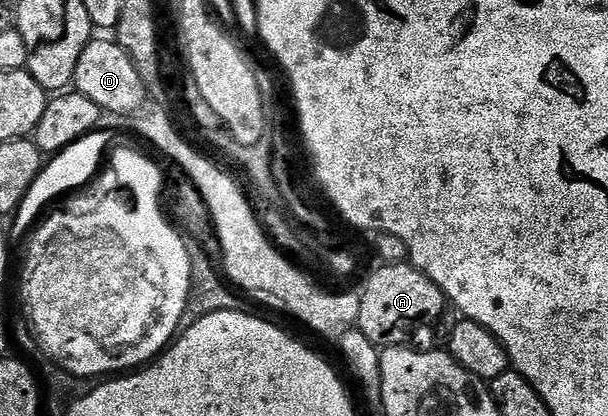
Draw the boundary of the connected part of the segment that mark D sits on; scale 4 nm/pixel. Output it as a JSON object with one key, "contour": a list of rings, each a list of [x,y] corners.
{"contour":[[[99,37],[92,38],[78,60],[73,85],[76,92],[85,94],[87,98],[97,103],[102,112],[109,111],[113,115],[123,115],[123,117],[134,116],[144,110],[149,99],[148,87],[141,79],[136,65],[128,58],[128,53],[113,39],[109,41]]]}

